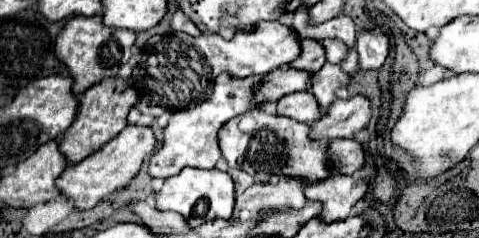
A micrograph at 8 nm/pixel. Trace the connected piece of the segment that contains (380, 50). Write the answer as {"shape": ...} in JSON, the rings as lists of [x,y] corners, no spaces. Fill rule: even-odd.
{"shape":[[[362,29],[356,39],[356,51],[362,71],[378,69],[390,53],[390,35],[378,29]]]}

